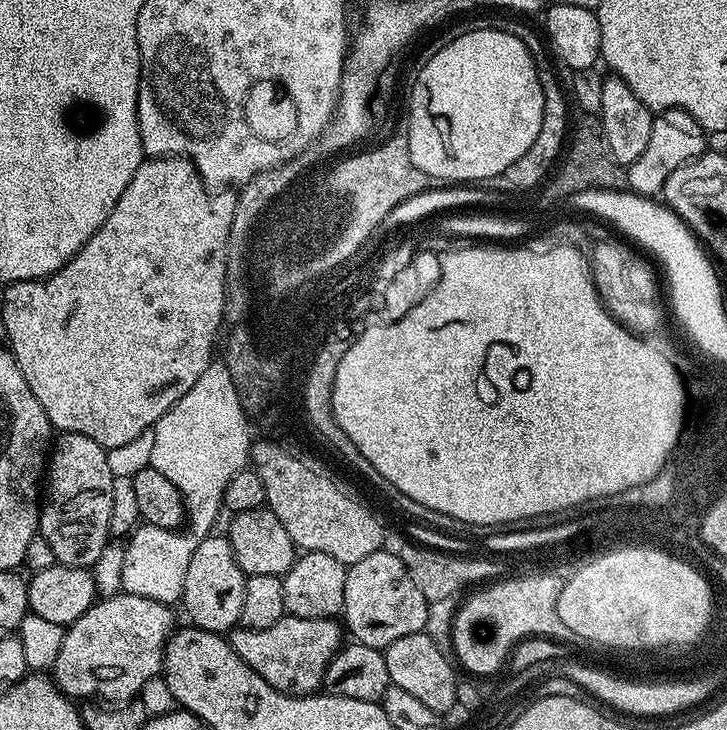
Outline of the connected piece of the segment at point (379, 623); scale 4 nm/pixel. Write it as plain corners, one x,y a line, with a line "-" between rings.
381,550
362,558
362,562
347,565
347,569
346,598
344,599
342,620
346,625
347,635
349,632
352,635
349,637
355,643
374,646
383,650
389,648
394,642
398,642
398,638
406,638
406,634
425,631
429,601
415,584
415,580
408,572
406,565
400,561
395,553

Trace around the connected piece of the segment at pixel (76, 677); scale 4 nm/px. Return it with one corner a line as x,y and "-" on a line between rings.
123,590
114,596
97,599
96,603
86,610
86,614
82,614
82,618
64,629
61,648
54,663
56,685
76,702
128,702
139,697
136,695
156,675
156,679
161,675
164,667
164,648
178,624
172,611
169,605

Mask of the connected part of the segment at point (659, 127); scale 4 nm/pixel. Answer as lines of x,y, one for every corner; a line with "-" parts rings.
668,108
666,111
653,115
650,142
646,142
646,150
638,154
633,164
627,165
626,184
640,196
656,198
663,193
666,178
691,160
697,160
706,151
706,133
704,127
696,119
681,108

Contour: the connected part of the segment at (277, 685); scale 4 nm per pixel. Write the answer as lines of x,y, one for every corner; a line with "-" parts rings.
285,614
266,630
237,626
227,633
226,639
234,654
238,654
254,674
266,678
274,690
286,696
310,696
321,691
326,666
342,647
342,628
336,623
335,619
294,618

